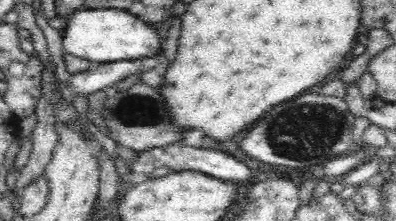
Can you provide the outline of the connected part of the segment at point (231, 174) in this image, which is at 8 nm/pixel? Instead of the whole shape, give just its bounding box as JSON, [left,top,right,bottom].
[130,143,253,181]

